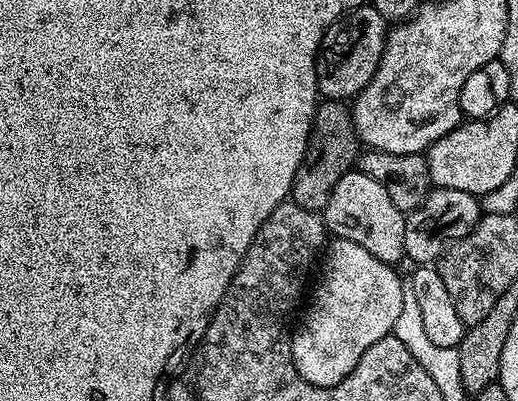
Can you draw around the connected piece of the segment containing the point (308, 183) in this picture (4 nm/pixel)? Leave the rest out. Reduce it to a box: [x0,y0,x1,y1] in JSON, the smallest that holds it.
[290,101,361,212]

